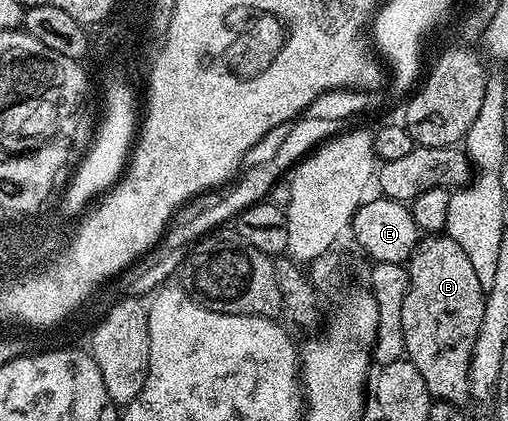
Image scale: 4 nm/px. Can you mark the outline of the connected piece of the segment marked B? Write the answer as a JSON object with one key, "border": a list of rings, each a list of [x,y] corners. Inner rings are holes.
{"border":[[[429,233],[418,238],[417,248],[411,253],[407,264],[409,288],[403,297],[403,341],[405,342],[404,358],[419,369],[432,398],[438,403],[456,403],[465,405],[470,402],[469,366],[475,349],[475,337],[479,337],[479,325],[483,325],[485,308],[485,290],[479,285],[479,276],[471,265],[467,253],[459,241],[444,233]]]}

